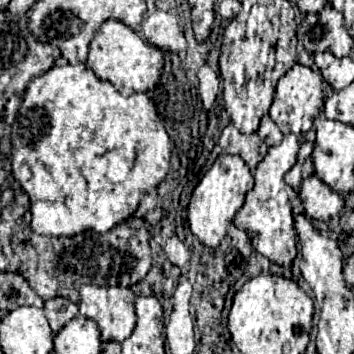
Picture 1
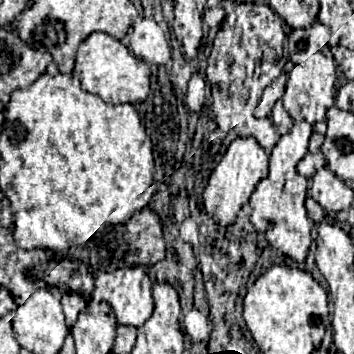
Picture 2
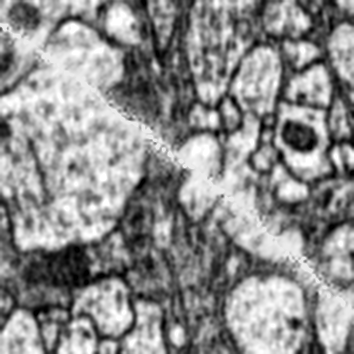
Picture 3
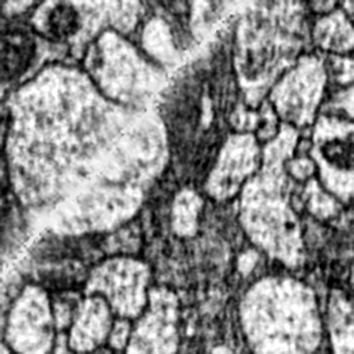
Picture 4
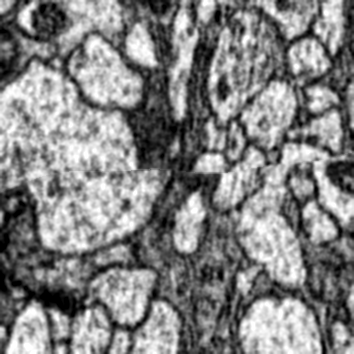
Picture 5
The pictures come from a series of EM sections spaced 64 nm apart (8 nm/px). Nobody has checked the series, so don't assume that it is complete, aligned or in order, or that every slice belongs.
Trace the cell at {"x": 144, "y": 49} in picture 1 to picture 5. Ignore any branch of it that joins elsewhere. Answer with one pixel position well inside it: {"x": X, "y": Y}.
{"x": 105, "y": 79}

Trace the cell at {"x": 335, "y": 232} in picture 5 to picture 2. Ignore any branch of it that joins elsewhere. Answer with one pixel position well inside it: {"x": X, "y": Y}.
{"x": 333, "y": 195}

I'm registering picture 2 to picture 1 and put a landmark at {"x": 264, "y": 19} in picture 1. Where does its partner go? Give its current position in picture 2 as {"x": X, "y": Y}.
{"x": 250, "y": 30}

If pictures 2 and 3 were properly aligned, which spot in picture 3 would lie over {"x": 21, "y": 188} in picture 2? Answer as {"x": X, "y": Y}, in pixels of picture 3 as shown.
{"x": 17, "y": 190}

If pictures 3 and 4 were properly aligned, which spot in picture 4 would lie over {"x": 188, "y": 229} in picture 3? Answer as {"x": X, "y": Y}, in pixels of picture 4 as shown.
{"x": 208, "y": 222}

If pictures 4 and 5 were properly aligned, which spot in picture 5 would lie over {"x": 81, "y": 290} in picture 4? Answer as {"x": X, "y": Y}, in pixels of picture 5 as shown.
{"x": 80, "y": 304}

